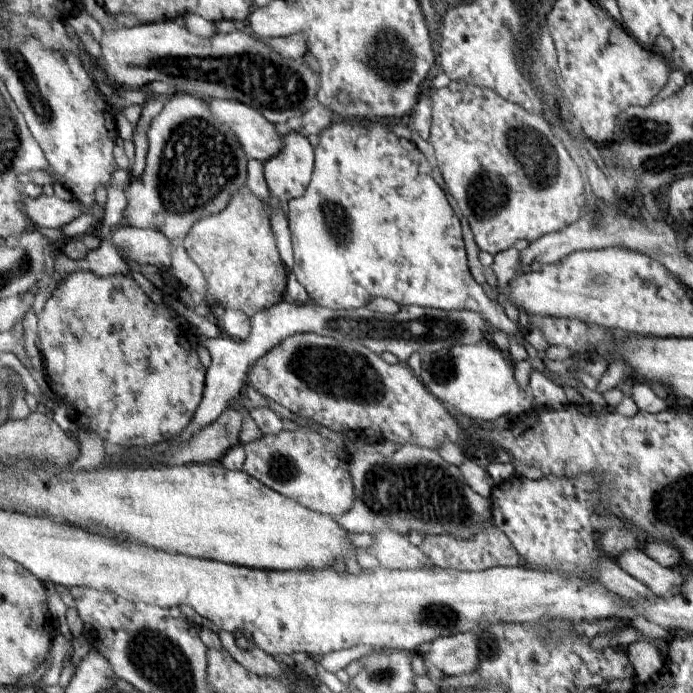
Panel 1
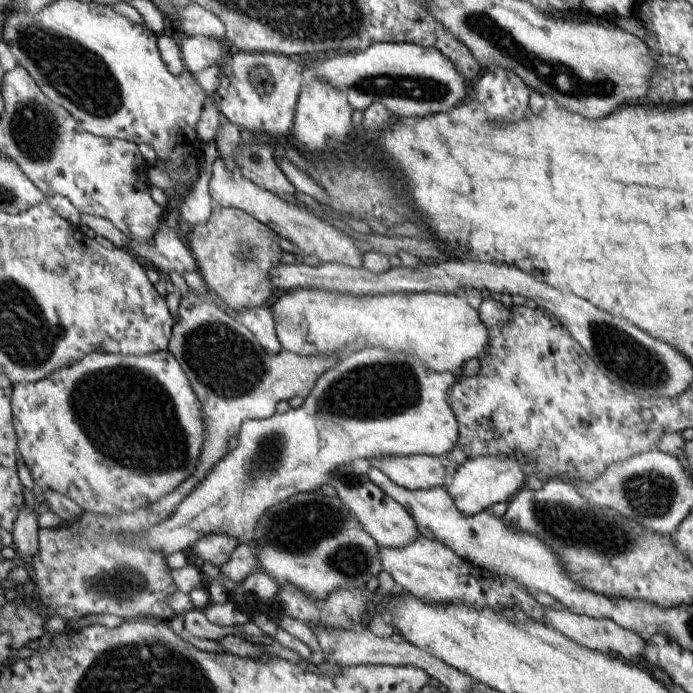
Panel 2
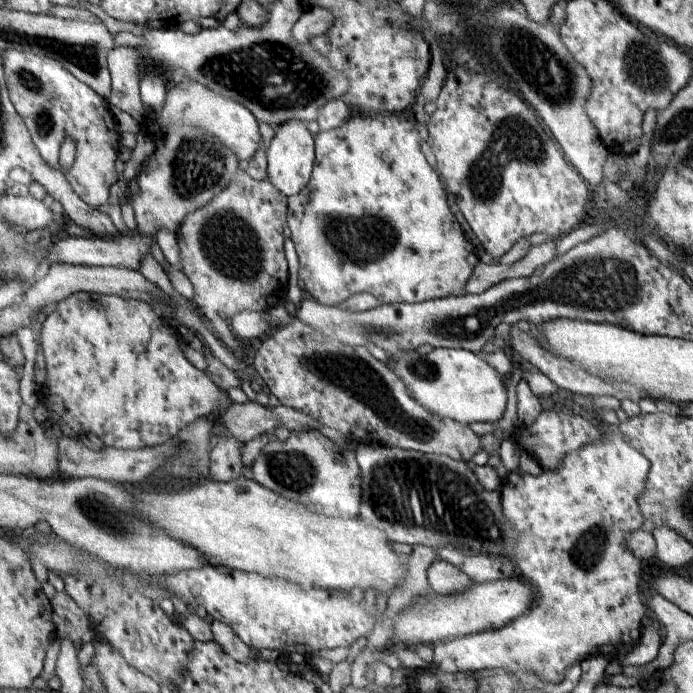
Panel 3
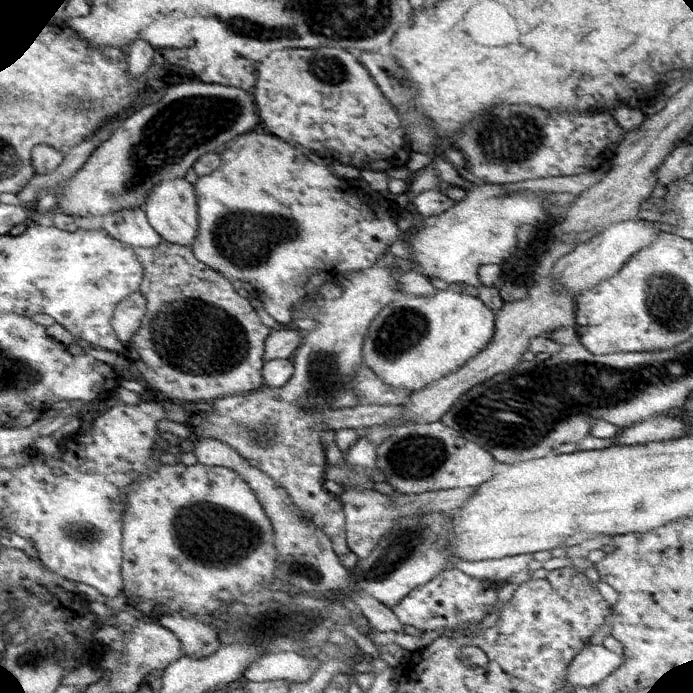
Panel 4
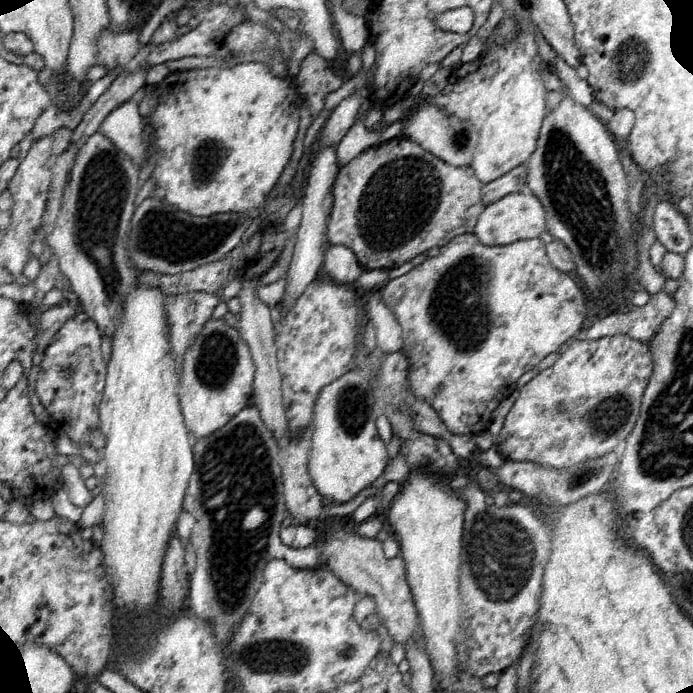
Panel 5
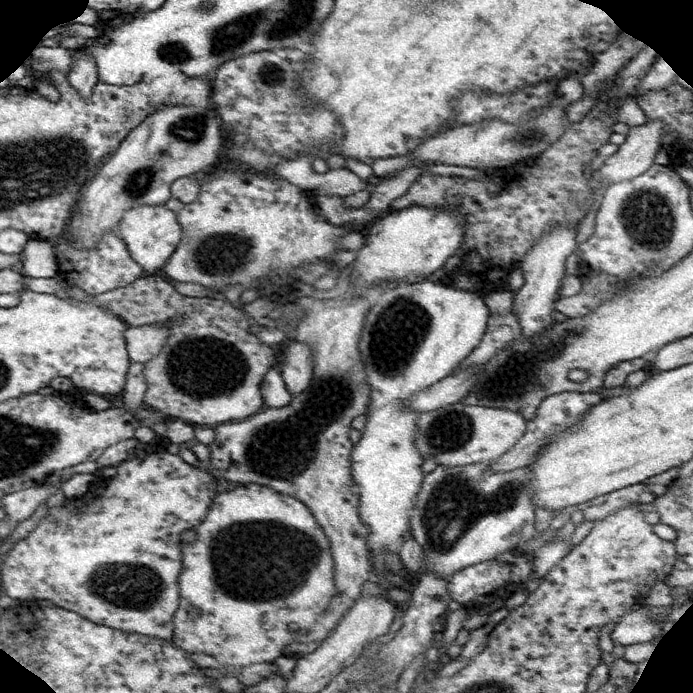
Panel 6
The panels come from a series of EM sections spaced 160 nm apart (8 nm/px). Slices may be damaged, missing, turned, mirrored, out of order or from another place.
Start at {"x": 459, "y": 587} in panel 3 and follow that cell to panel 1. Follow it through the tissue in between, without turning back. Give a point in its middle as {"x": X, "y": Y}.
{"x": 393, "y": 550}

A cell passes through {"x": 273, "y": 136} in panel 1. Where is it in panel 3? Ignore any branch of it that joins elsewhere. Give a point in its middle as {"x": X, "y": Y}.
{"x": 191, "y": 103}

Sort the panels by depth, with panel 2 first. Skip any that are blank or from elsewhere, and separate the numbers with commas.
2, 6, 4, 5, 3, 1

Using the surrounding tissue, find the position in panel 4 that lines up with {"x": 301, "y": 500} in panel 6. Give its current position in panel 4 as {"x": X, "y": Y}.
{"x": 269, "y": 486}

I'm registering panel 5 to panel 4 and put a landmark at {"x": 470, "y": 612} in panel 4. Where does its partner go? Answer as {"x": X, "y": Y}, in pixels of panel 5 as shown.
{"x": 57, "y": 389}

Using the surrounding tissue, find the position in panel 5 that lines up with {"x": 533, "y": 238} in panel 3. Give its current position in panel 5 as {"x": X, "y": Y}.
{"x": 517, "y": 479}

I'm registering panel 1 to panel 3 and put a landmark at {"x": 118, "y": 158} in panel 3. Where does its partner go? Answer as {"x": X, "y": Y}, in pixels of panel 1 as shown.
{"x": 118, "y": 158}

